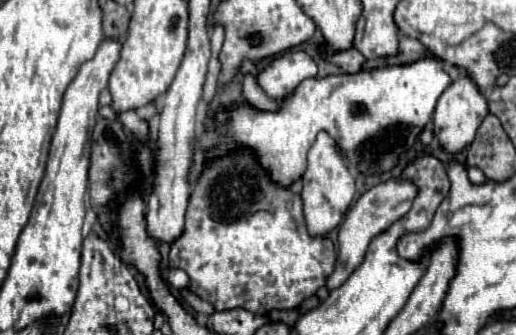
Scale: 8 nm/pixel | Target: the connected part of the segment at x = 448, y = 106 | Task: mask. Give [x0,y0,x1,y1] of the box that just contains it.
[432,77,488,155]

